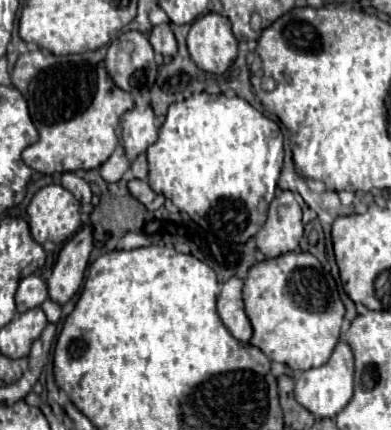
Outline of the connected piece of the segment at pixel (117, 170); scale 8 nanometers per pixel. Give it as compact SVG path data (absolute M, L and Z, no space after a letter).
M119 145L113 155L101 165L101 177L107 181L107 183L117 183L129 169L129 159L125 155L125 149Z

